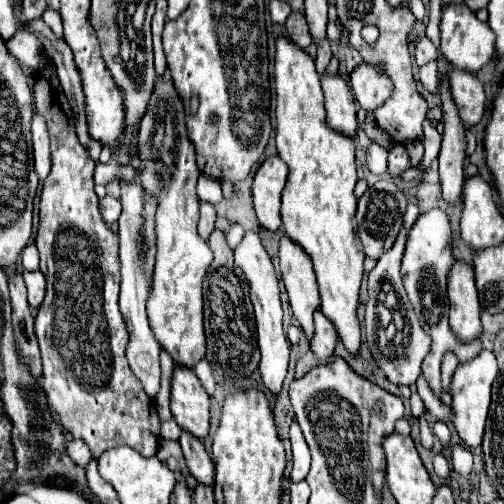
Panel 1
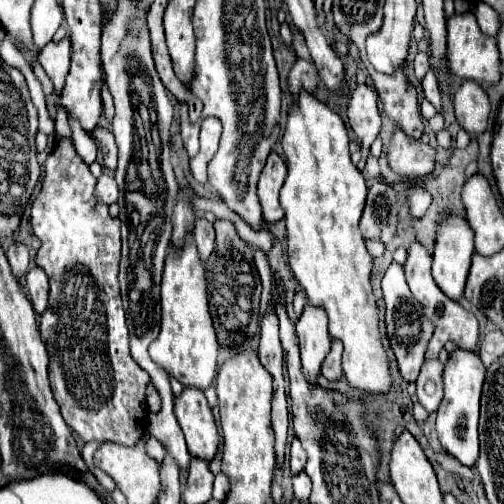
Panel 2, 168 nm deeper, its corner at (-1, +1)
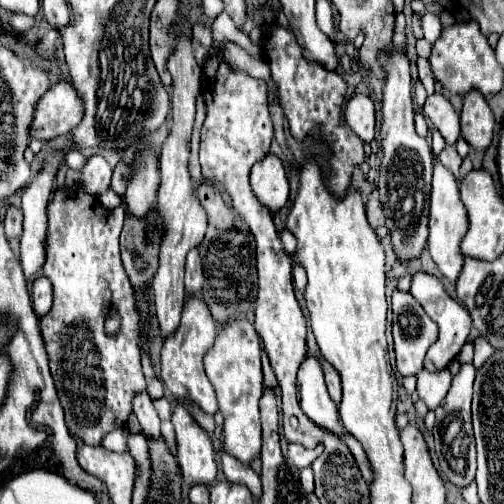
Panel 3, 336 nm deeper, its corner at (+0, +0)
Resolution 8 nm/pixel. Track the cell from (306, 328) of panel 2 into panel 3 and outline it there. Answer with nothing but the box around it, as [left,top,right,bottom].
[298,356,344,438]

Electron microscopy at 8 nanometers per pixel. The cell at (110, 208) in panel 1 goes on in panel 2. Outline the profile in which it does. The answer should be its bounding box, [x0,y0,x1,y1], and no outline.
[95,175,119,205]

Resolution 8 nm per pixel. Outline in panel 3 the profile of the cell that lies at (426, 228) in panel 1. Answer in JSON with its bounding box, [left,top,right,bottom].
[410,272,472,372]

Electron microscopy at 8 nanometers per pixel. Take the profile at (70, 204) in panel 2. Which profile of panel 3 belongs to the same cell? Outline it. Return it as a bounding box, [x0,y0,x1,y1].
[40,190,146,446]

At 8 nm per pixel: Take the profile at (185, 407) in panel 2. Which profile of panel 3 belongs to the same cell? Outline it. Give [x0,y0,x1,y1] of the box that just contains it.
[172,404,216,486]

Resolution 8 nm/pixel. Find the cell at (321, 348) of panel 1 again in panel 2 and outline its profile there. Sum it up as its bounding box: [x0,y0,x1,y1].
[323,339,343,381]

